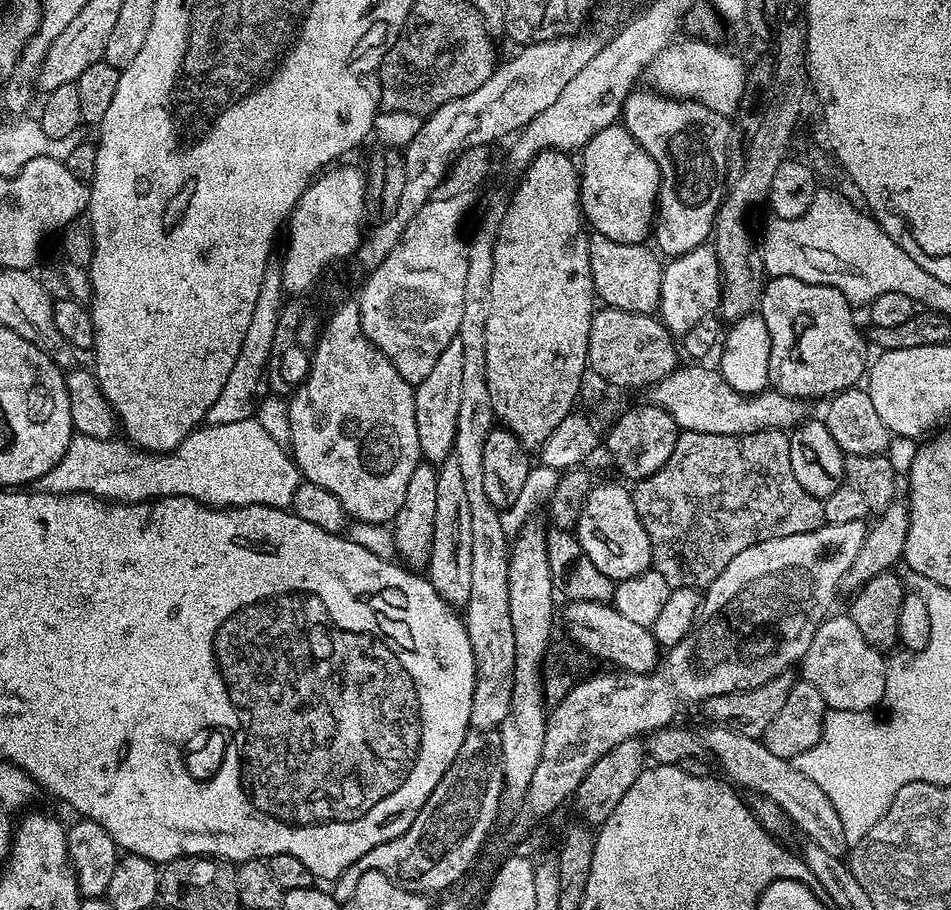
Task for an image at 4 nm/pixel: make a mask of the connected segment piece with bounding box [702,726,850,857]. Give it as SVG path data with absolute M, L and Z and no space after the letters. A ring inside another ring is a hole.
M723 726L709 727L708 733L703 733L702 744L716 755L721 766L728 774L727 779L741 789L753 788L753 793L770 798L788 816L789 821L811 843L822 846L826 854L843 857L849 851L846 834L842 830L842 818L838 818L838 810L826 798L826 794L811 778L806 778L802 770L793 766L791 760L778 758L778 754L770 754L763 739L747 736L732 728Z

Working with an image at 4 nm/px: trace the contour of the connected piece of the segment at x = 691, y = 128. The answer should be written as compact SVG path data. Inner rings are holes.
M633 90L626 98L622 127L654 158L660 171L655 247L665 257L681 256L713 235L716 212L726 195L730 120L696 100L677 100L655 90L640 91Z

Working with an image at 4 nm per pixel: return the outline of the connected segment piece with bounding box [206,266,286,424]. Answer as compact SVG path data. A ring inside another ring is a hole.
M270 266L266 270L266 278L262 278L262 290L258 293L258 302L254 302L254 315L250 318L246 338L242 338L242 350L238 350L238 362L234 362L234 370L230 370L226 386L222 386L222 394L218 394L214 406L210 406L206 417L207 423L225 424L253 419L258 407L256 387L265 379L270 346L274 346L274 330L278 330L278 318L285 303L284 275L279 267Z

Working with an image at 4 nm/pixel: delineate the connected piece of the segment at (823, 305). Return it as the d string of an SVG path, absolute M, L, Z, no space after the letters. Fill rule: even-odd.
M793 276L771 277L760 293L758 305L758 314L766 322L766 330L770 330L769 385L775 391L792 397L793 400L805 402L811 402L815 396L831 398L837 392L857 387L865 379L870 355L868 356L869 345L866 343L865 333L864 336L860 333L852 312L853 304L842 294L842 290L834 286L802 282L802 278Z

